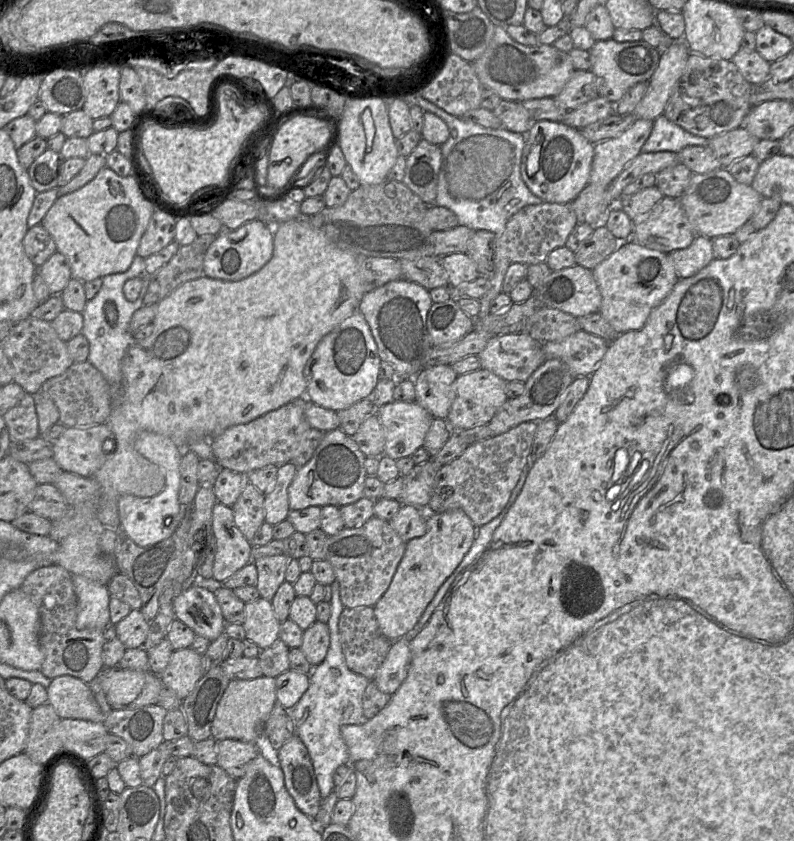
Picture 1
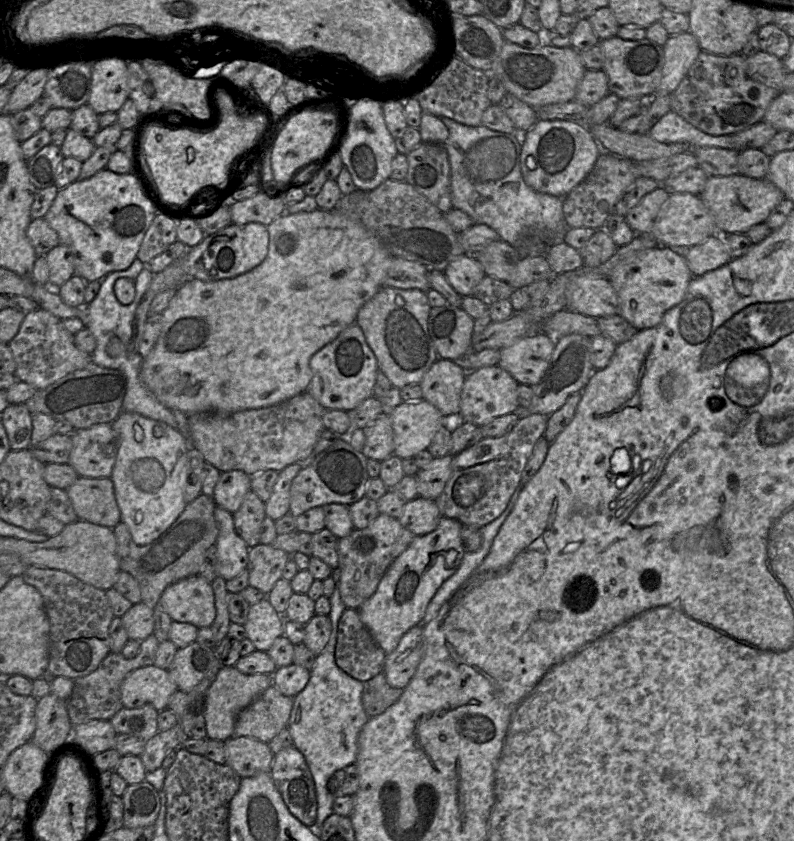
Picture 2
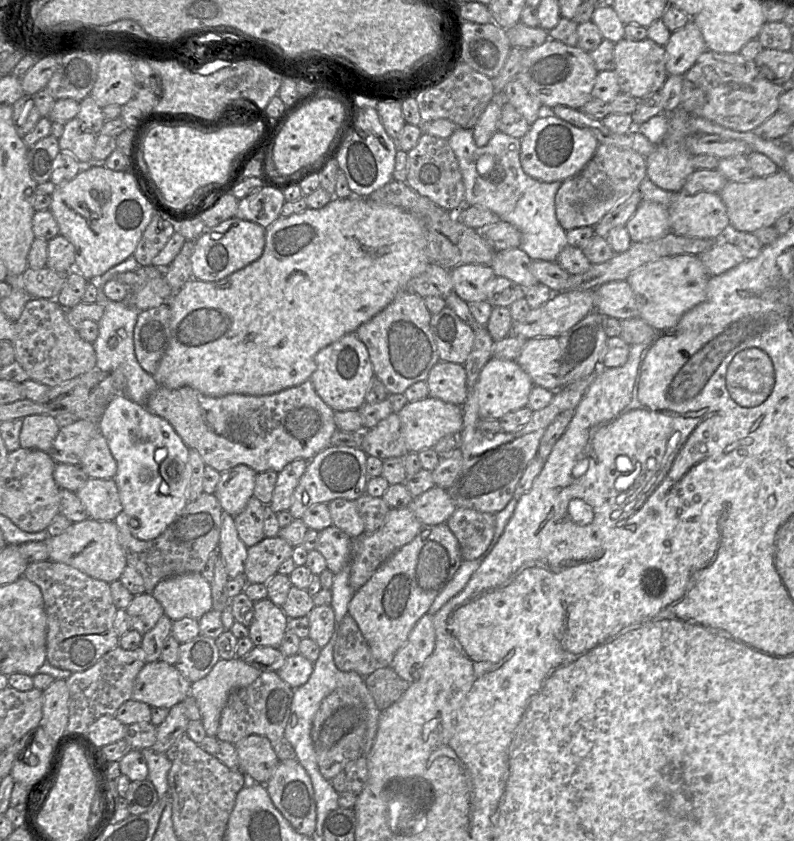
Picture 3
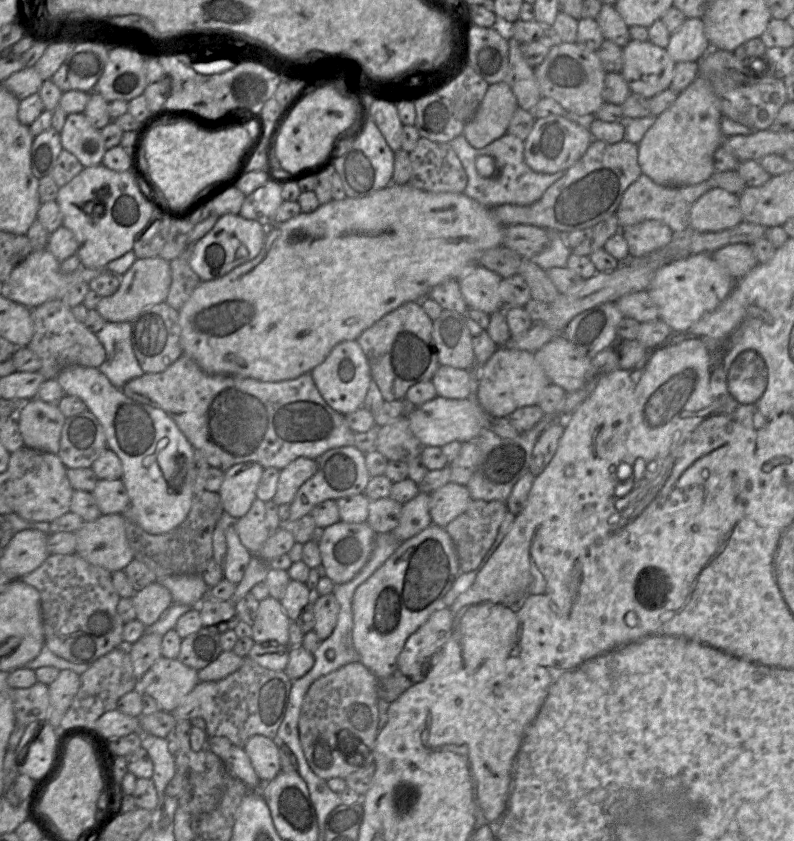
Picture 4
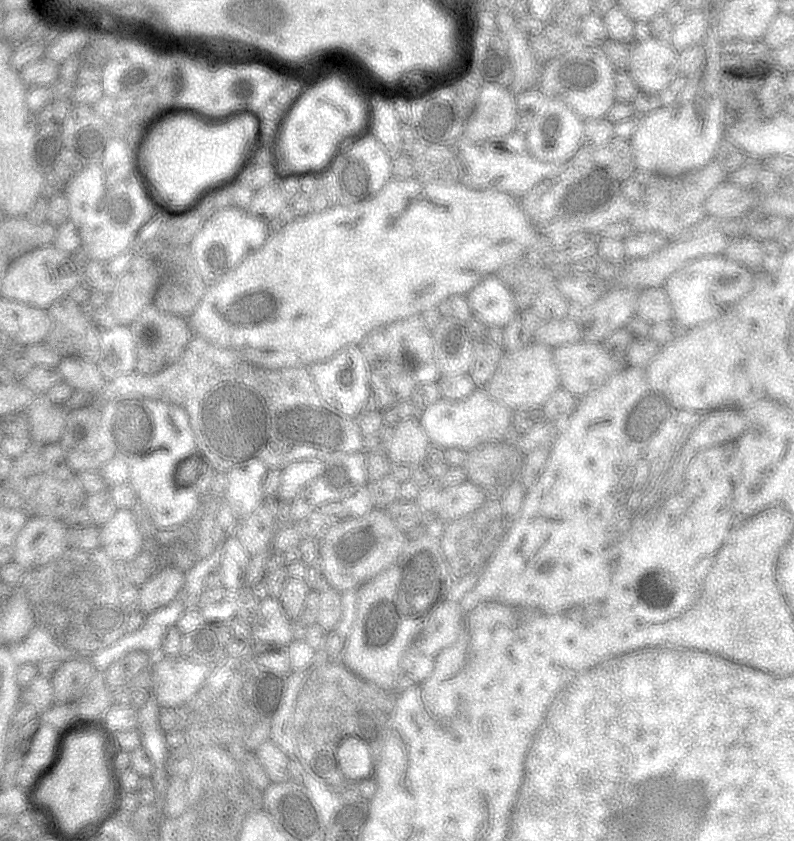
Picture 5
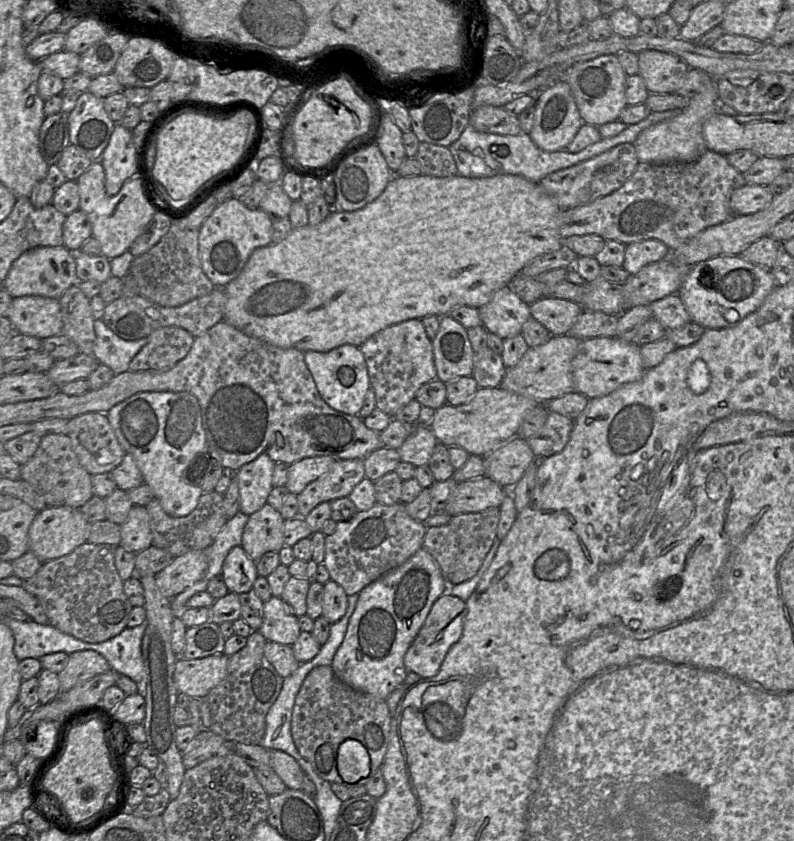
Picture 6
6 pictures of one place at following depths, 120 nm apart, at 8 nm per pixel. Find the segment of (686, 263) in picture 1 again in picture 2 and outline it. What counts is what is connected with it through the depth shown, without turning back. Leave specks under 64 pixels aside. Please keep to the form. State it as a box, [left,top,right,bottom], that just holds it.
[682,233,733,277]

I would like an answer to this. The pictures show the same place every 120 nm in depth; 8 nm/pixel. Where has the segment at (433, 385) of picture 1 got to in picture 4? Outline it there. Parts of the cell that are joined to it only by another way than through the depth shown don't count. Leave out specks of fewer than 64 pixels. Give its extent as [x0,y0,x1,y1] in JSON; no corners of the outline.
[431,365,473,400]

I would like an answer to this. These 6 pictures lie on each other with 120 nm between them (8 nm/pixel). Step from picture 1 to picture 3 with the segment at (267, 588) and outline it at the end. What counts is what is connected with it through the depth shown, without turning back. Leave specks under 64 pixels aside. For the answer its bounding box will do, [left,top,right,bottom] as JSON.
[244,536,294,583]

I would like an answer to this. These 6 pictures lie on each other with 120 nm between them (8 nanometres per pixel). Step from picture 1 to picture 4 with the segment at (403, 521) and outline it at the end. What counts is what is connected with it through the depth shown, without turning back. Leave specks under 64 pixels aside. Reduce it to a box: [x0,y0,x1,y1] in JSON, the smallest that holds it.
[430,482,472,527]

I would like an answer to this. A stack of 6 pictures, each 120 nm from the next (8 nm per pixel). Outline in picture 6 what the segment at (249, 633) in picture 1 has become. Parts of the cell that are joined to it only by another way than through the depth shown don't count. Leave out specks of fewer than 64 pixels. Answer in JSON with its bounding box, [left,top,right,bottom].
[260,596,301,645]

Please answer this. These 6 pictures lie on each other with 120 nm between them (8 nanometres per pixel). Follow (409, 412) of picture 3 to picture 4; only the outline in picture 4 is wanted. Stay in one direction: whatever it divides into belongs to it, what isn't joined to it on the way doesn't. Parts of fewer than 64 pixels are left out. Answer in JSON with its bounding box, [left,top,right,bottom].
[408,396,490,447]

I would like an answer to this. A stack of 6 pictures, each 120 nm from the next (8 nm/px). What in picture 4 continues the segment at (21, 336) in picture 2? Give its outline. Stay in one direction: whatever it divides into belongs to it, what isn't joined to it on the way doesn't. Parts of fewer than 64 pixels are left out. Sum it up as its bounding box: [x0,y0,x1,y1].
[26,300,106,380]

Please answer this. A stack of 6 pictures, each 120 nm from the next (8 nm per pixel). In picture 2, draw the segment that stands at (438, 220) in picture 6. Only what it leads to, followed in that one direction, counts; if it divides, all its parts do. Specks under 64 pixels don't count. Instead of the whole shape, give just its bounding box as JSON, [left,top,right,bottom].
[140,209,391,415]

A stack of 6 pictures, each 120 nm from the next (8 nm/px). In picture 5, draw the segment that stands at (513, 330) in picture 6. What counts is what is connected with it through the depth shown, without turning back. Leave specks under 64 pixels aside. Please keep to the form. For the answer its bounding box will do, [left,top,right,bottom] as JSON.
[466,274,519,329]

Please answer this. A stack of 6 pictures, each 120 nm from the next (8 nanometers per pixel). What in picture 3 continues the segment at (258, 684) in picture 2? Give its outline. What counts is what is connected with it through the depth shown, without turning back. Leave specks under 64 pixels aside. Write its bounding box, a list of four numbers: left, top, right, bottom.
[190,658,261,736]

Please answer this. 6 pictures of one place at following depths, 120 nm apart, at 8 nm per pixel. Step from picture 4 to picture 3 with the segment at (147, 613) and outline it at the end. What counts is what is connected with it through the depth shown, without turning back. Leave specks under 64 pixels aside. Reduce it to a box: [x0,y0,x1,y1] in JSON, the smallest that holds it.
[125,592,164,635]

